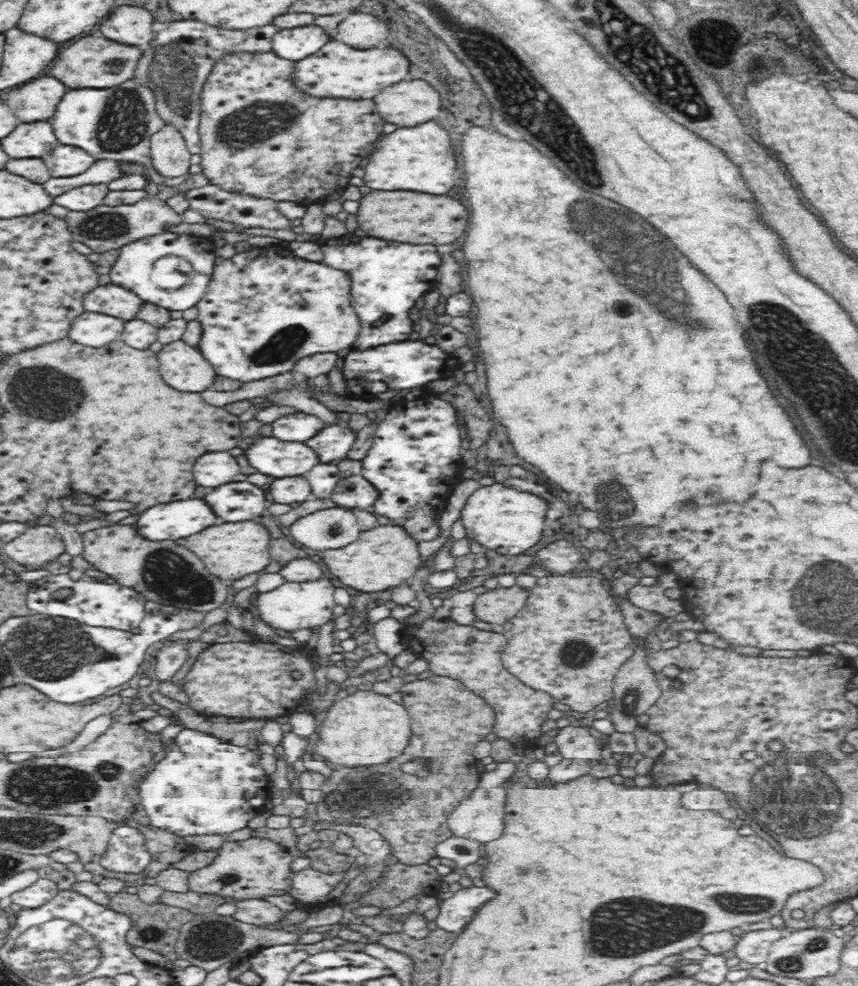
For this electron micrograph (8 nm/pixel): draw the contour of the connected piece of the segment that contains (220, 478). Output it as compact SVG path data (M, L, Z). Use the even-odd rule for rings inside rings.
M228 451L207 452L196 462L193 476L198 486L216 488L236 480L240 468Z

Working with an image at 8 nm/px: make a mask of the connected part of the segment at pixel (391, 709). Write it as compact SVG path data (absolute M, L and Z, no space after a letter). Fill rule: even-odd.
M350 689L350 694L328 710L321 724L314 752L339 768L378 766L398 756L411 733L411 718L401 703L366 689Z

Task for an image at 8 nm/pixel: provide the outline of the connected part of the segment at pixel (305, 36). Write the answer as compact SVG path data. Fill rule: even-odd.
M304 26L304 28L294 28L290 34L288 34L288 30L280 30L274 36L272 50L280 58L302 60L302 58L314 54L326 42L328 42L328 34L322 28Z

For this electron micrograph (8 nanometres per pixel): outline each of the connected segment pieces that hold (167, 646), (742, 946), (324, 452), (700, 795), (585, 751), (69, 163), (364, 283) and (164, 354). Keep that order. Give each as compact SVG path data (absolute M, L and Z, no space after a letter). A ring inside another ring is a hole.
M187 640L166 641L158 650L154 660L157 667L154 668L154 676L158 682L168 682L180 667L188 660Z
M774 927L742 933L736 942L734 954L745 966L763 967L772 944L781 940L785 933L786 930Z
M344 424L328 425L306 444L314 448L322 462L344 460L356 442L357 434Z
M698 786L681 793L681 803L687 809L710 810L719 812L726 819L737 818L737 813L730 805L729 797L713 786Z
M578 723L566 726L554 736L554 744L564 759L588 760L596 762L597 758L604 756L600 747L587 727Z
M60 144L54 152L44 156L44 162L48 166L51 178L62 178L79 175L84 172L95 158L88 156L88 152L74 148L74 146L64 146Z
M342 235L333 239L320 240L322 263L332 268L346 271L352 277L351 298L356 298L354 310L362 324L358 344L352 344L351 350L366 352L392 342L408 340L412 332L410 320L406 316L408 308L414 306L414 300L422 297L424 292L432 289L432 280L440 258L434 252L434 246L418 246L418 244L398 244L398 242L384 242L378 238L366 238L358 242L346 240ZM430 282L430 288L428 288ZM382 318L382 326L372 326Z
M182 339L164 345L158 352L160 376L180 392L204 392L214 382L214 367L194 346Z

